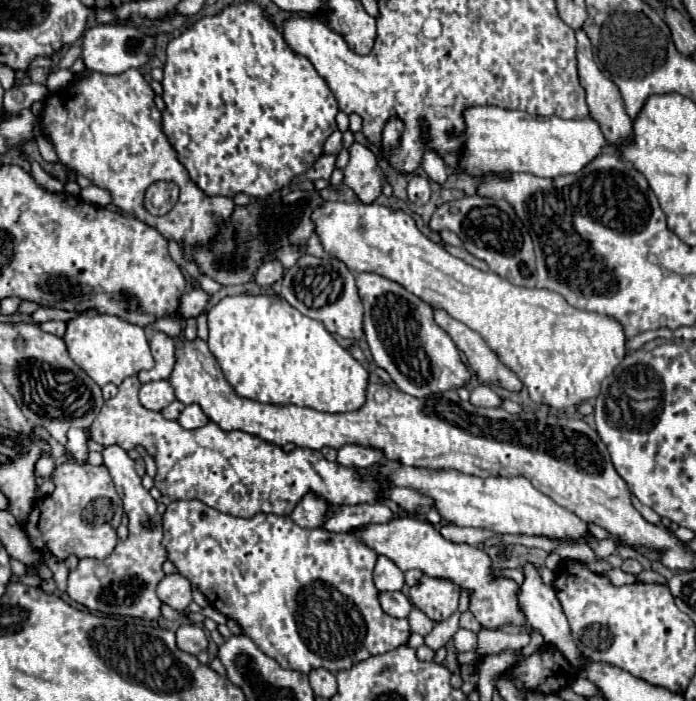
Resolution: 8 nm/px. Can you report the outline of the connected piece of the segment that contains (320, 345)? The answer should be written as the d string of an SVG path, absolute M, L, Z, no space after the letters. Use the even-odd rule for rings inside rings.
M227 296L219 304L215 304L209 314L209 350L217 358L227 382L235 388L235 392L243 398L275 404L275 406L301 406L313 408L319 412L353 412L359 410L367 400L369 372L357 362L345 348L337 344L337 340L325 330L325 326L317 320L303 316L299 310L289 306L287 300L279 296Z

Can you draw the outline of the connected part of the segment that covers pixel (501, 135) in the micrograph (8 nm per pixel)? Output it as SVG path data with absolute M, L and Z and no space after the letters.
M477 106L465 112L465 120L469 140L461 166L471 176L481 176L481 172L489 170L529 172L545 178L577 174L607 146L607 140L593 118L563 120L557 116L531 116L519 110Z

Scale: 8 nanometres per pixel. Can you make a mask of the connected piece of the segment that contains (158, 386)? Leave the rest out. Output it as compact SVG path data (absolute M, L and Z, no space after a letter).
M167 380L147 382L139 390L139 400L147 410L159 412L175 400L175 392L173 392L173 386Z

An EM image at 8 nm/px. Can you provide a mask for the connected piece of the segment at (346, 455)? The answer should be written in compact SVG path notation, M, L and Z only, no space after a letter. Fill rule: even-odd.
M357 444L343 446L337 452L337 462L341 466L351 466L351 468L369 468L381 460L383 460L381 452L373 452L373 448L361 448Z

